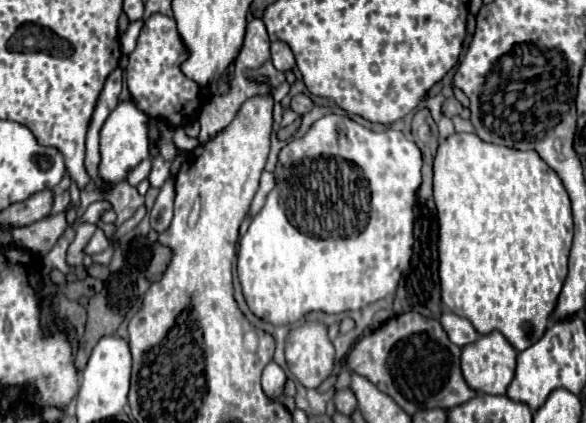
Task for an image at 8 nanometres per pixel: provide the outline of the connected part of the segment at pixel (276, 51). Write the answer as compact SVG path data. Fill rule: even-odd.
M277 42L277 46L273 46L271 60L273 60L275 68L281 70L281 72L289 72L295 66L295 56L293 56L291 48L285 42Z

